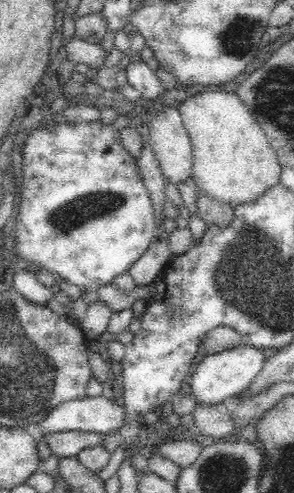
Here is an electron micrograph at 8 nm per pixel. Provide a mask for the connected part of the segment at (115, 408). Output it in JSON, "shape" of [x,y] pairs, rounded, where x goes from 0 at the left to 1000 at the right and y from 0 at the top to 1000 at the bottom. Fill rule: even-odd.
{"shape":[[[330,803],[320,807],[289,805],[276,811],[255,809],[201,819],[180,828],[146,852],[126,858],[109,858],[102,864],[116,868],[116,880],[160,880],[184,876],[323,876],[337,880],[371,880],[384,872],[405,872],[405,864],[425,852],[422,828],[401,824],[388,813]]]}

